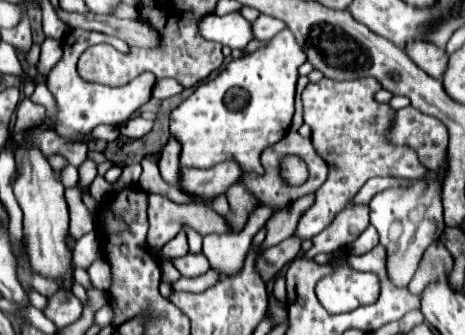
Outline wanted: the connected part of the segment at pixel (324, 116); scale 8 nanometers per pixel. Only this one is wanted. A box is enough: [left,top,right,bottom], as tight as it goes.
[296,78,426,240]

